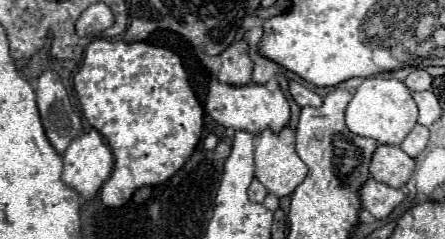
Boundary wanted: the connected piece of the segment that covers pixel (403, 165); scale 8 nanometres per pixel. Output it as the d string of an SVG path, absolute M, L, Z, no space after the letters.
M379 145L371 155L369 173L389 187L403 187L415 169L415 161L395 145Z

